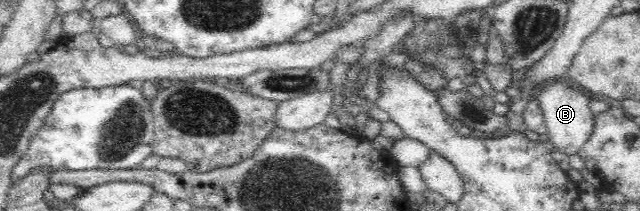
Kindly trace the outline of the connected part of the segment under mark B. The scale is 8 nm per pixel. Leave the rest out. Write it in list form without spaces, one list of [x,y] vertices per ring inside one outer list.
[[[558,80],[548,82],[542,90],[537,89],[534,98],[539,103],[546,134],[554,144],[555,150],[562,152],[566,157],[578,154],[579,149],[588,141],[588,136],[592,133],[594,114],[590,109],[590,98],[574,86]]]

